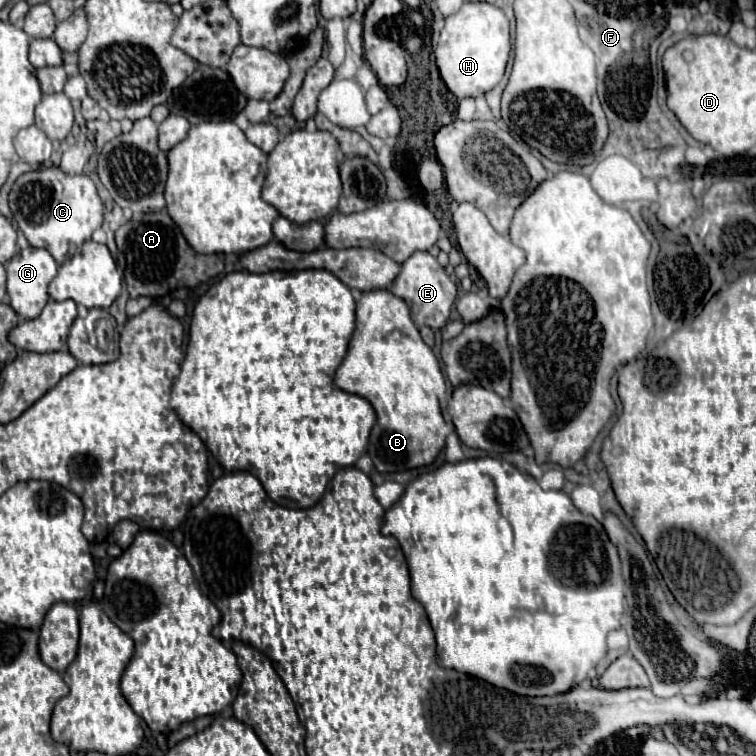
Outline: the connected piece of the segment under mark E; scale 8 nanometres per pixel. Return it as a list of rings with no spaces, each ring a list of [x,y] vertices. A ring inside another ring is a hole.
[[[417,252],[401,264],[401,272],[395,278],[391,292],[407,302],[415,324],[425,324],[433,330],[439,330],[449,322],[451,308],[455,306],[455,300],[457,300],[457,286],[445,274],[445,270],[437,262],[437,258],[433,258],[429,252]]]

